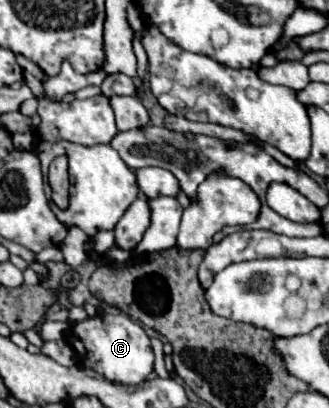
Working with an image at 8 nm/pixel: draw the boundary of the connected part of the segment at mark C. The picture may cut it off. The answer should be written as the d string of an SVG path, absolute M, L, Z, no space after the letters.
M100 315L84 319L74 325L74 333L68 335L68 343L76 351L76 361L82 367L98 371L120 385L138 385L154 371L154 351L150 347L150 339L144 329L126 315Z

